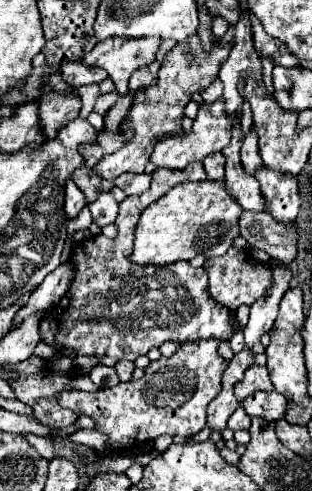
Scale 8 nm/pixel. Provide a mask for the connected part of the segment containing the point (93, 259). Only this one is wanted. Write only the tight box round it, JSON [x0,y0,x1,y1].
[40,162,238,360]

